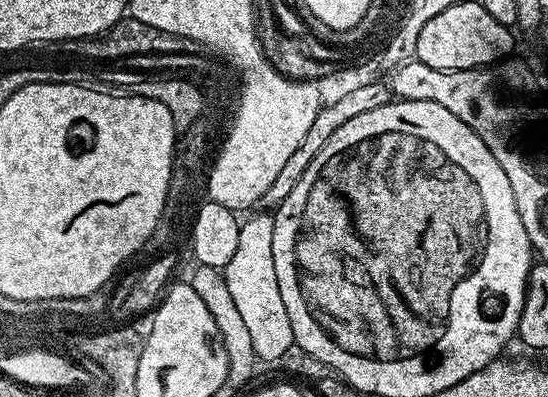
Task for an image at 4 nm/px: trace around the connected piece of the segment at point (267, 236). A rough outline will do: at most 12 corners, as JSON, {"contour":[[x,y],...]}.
{"contour":[[270,213],[241,222],[223,268],[256,359],[295,344]]}

